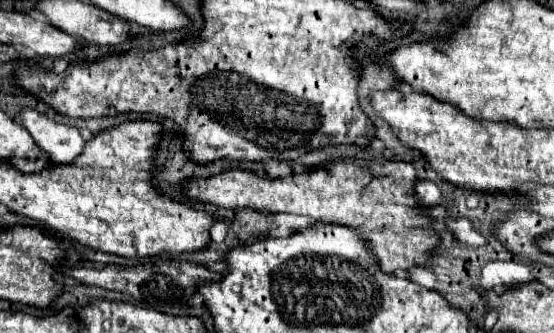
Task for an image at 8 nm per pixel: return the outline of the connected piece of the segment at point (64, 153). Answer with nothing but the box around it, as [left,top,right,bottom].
[19,108,85,164]

